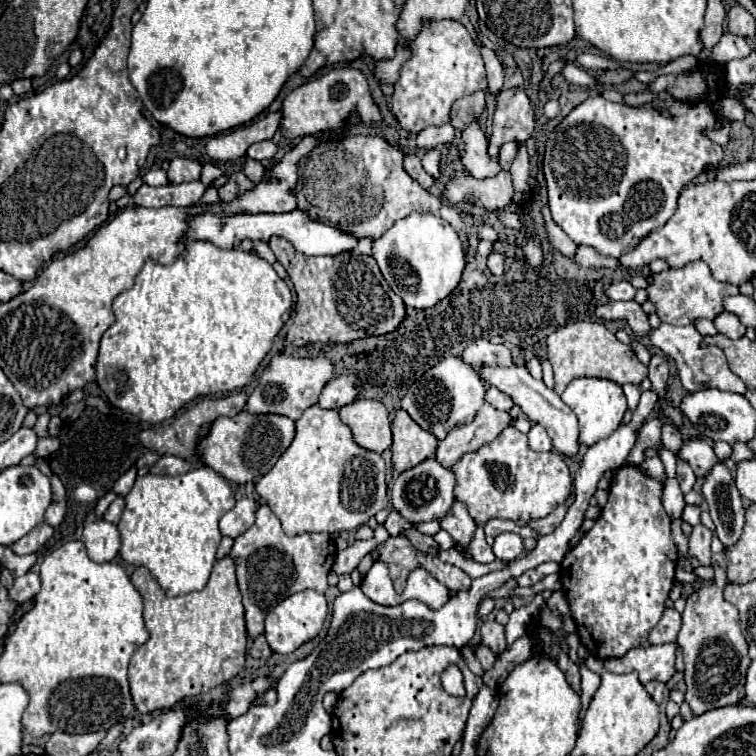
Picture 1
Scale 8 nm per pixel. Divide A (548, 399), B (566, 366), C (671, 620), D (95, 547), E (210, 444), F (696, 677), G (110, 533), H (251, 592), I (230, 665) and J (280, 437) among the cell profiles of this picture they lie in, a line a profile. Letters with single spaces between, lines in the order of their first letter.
A
B
C
D G
E J
F
H
I

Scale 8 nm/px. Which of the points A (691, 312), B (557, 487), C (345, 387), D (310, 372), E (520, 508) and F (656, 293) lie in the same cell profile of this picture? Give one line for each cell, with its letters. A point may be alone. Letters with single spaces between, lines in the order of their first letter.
A F
B E
C
D

